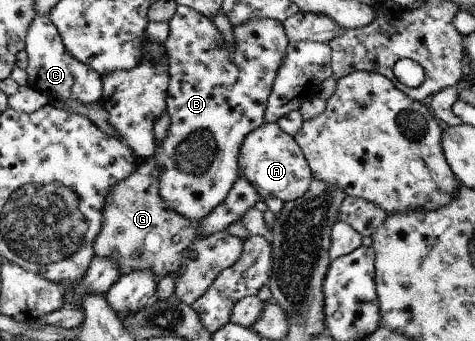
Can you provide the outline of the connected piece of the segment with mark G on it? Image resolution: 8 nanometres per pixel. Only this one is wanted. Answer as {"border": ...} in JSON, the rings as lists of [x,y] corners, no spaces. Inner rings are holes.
{"border":[[[151,158],[145,159],[145,161],[140,165],[139,168],[125,180],[119,181],[118,184],[114,186],[114,188],[110,189],[110,195],[106,197],[106,207],[102,210],[102,232],[98,234],[98,238],[94,241],[94,253],[100,258],[115,258],[120,265],[120,270],[122,271],[122,275],[131,272],[134,270],[151,270],[156,277],[159,279],[163,278],[168,274],[175,274],[175,296],[186,305],[191,306],[197,299],[200,299],[206,292],[207,289],[215,282],[215,279],[229,267],[232,267],[241,257],[241,253],[243,253],[244,241],[239,237],[229,235],[227,231],[218,232],[214,235],[208,236],[207,238],[199,238],[197,232],[197,227],[199,226],[199,222],[191,222],[185,219],[185,217],[179,216],[175,214],[172,210],[169,210],[161,200],[161,197],[158,193],[158,170],[154,160]]]}

